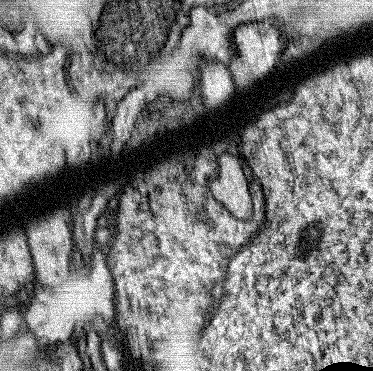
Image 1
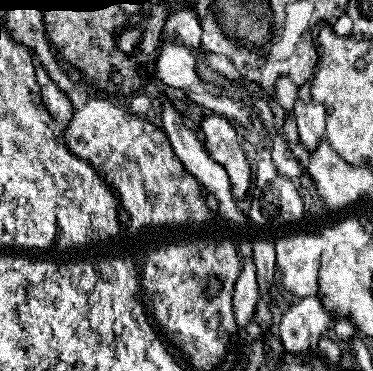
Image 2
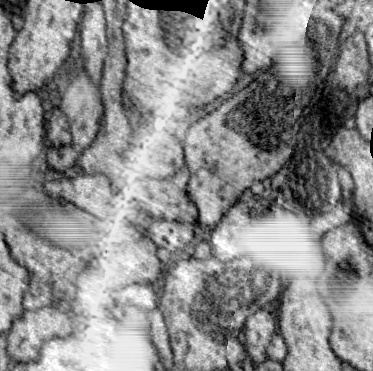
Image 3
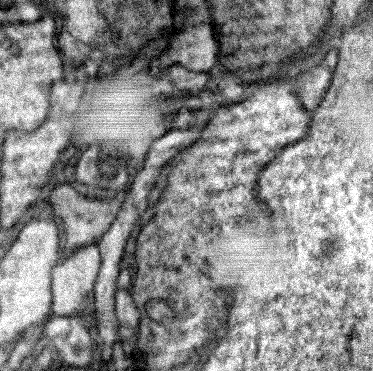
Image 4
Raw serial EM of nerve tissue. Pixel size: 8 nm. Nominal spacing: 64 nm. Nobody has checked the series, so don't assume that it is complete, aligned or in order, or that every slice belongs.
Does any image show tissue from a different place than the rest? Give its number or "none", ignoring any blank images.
3

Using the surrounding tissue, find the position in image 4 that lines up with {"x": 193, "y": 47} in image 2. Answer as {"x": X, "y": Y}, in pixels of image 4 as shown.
{"x": 181, "y": 31}

